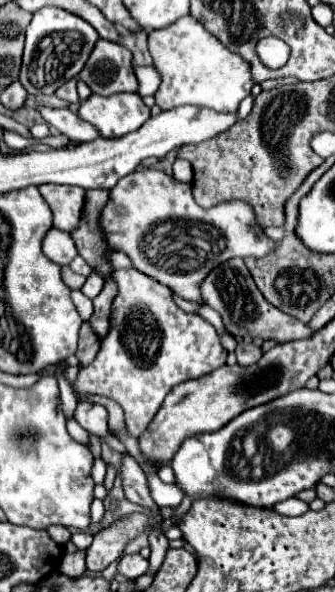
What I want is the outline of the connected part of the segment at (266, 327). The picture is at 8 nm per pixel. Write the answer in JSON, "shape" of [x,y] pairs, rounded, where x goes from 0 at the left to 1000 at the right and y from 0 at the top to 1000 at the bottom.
{"shape":[[[713,436],[678,439],[660,449],[648,449],[636,459],[624,459],[618,470],[600,476],[600,490],[606,490],[606,507],[660,530],[678,561],[696,568],[755,568],[755,571],[779,568],[785,574],[869,578],[869,574],[893,574],[893,571],[922,571],[934,564],[934,557],[916,547],[887,544],[881,537],[827,524],[785,503],[773,486],[761,483],[731,443]]]}

